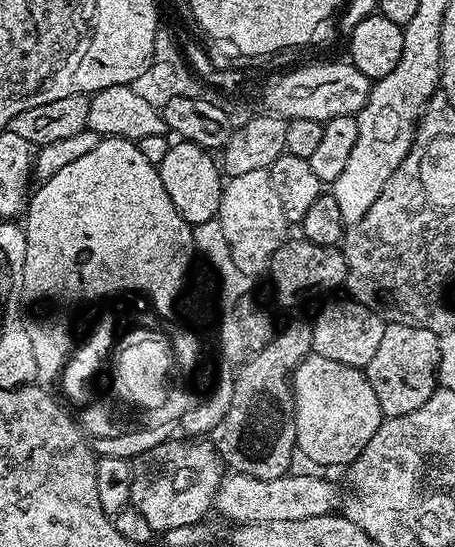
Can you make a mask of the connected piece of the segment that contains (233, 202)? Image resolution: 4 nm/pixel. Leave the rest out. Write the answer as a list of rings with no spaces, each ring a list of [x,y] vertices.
[[[266,169],[238,175],[223,186],[218,220],[230,243],[234,263],[238,263],[238,271],[253,279],[259,278],[259,273],[267,270],[274,251],[278,251],[278,247],[289,236],[290,222],[282,211],[282,203],[274,192],[274,183]]]

